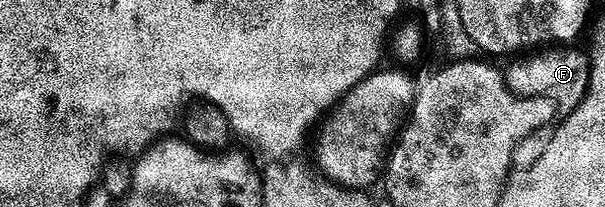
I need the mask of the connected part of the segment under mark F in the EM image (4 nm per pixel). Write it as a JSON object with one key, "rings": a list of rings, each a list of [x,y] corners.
{"rings":[[[547,47],[516,59],[519,60],[503,73],[506,88],[516,98],[545,96],[556,104],[560,114],[566,115],[585,95],[589,84],[589,60],[583,51],[579,52],[575,47]]]}

